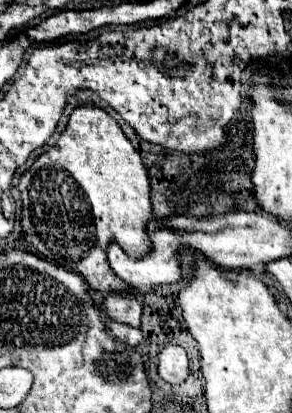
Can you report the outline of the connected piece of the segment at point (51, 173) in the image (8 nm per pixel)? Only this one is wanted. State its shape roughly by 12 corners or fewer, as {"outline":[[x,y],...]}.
{"outline":[[75,108],[21,176],[25,240],[91,290],[149,254],[151,184],[119,124]]}

